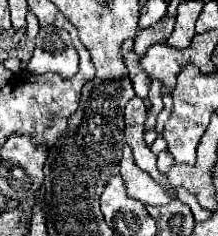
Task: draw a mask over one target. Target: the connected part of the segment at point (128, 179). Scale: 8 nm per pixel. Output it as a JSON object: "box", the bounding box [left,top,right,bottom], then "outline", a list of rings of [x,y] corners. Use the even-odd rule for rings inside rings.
{"box":[119,146,171,206],"outline":[[[129,146],[123,148],[123,158],[121,158],[119,166],[121,166],[121,178],[127,186],[129,198],[135,198],[135,200],[139,200],[143,204],[151,204],[151,206],[167,204],[171,200],[171,196],[161,186],[157,186],[157,182],[149,174],[145,174],[143,170],[137,168]]]}

